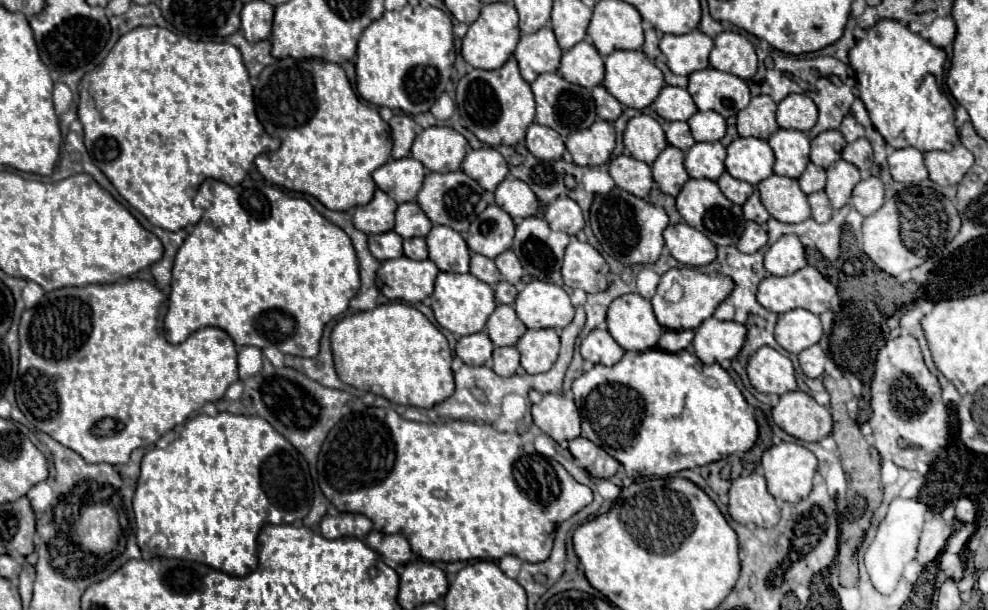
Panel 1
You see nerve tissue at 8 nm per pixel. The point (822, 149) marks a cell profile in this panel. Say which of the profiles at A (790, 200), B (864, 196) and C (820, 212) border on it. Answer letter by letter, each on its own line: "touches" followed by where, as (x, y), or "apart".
A: apart
B: apart
C: apart

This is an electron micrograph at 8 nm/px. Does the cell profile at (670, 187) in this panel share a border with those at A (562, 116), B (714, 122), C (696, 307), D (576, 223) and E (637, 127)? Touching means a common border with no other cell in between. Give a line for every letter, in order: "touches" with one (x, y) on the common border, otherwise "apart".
A: apart
B: apart
C: apart
D: apart
E: touches (658, 154)

